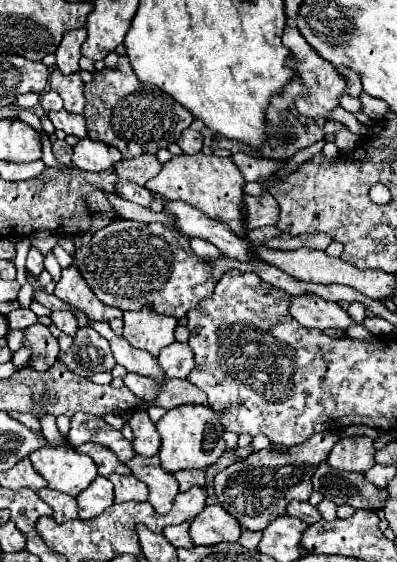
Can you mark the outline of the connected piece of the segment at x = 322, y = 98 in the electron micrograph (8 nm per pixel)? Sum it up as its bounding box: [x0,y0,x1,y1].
[283,26,347,120]

